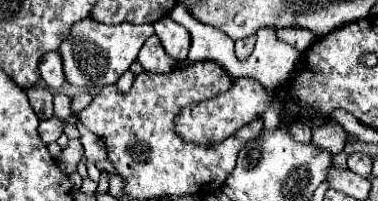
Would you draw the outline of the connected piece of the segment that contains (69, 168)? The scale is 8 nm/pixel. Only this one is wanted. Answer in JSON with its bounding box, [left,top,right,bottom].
[56,138,84,176]

